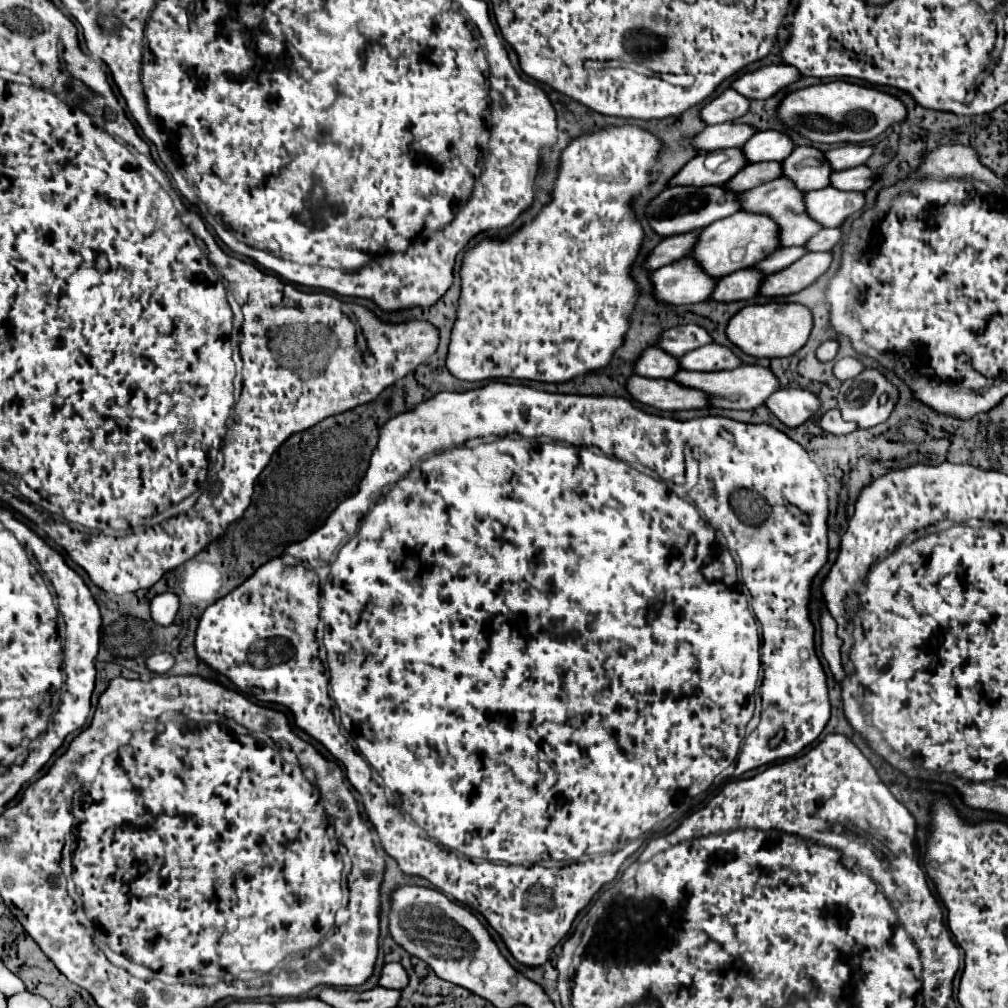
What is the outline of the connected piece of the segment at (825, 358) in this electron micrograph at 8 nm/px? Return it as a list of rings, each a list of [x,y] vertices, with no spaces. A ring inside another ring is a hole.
[[[826,340],[824,344],[818,346],[816,358],[818,358],[820,362],[830,362],[830,360],[834,360],[836,352],[838,352],[838,342],[836,342],[836,340]]]

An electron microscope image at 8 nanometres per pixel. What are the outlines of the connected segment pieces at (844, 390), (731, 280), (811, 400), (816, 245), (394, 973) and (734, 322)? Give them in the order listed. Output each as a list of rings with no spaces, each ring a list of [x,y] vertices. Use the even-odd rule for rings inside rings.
[[[864,370],[856,378],[842,382],[838,392],[838,410],[846,422],[856,422],[860,430],[872,428],[888,420],[898,390],[878,372]],[[886,394],[886,404],[880,404],[880,396]]]
[[[746,268],[742,272],[732,272],[730,276],[722,276],[716,280],[710,300],[724,302],[724,304],[736,302],[736,300],[750,300],[758,294],[762,280],[764,280],[764,274],[754,268]]]
[[[780,388],[764,404],[786,426],[800,426],[818,410],[818,398],[808,390]]]
[[[822,228],[806,242],[806,250],[808,252],[828,252],[838,240],[840,240],[838,228]]]
[[[384,964],[382,974],[378,978],[378,986],[402,990],[402,988],[406,988],[406,984],[408,984],[408,976],[406,976],[406,970],[402,968],[402,964]]]
[[[768,302],[768,304],[750,304],[744,306],[740,312],[736,312],[726,326],[726,336],[734,346],[738,346],[748,356],[782,358],[798,352],[798,348],[806,344],[810,330],[812,330],[812,316],[806,306]]]

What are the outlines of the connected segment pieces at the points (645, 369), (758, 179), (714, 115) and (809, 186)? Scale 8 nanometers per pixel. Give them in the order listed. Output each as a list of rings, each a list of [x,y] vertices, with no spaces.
[[[654,346],[646,348],[646,352],[642,352],[642,360],[634,364],[634,374],[646,378],[672,378],[678,370],[678,360]]]
[[[780,162],[748,164],[734,178],[730,178],[724,186],[730,188],[732,192],[746,192],[750,188],[756,188],[758,184],[764,184],[764,182],[778,178],[778,174],[780,174]]]
[[[724,90],[720,96],[716,96],[714,100],[706,102],[700,110],[702,122],[710,124],[722,124],[722,122],[732,122],[740,116],[746,114],[750,100],[744,98],[742,94],[734,92],[734,90]]]
[[[798,146],[782,162],[782,176],[798,184],[802,192],[826,188],[830,184],[830,166],[824,160],[824,154],[810,146]]]

